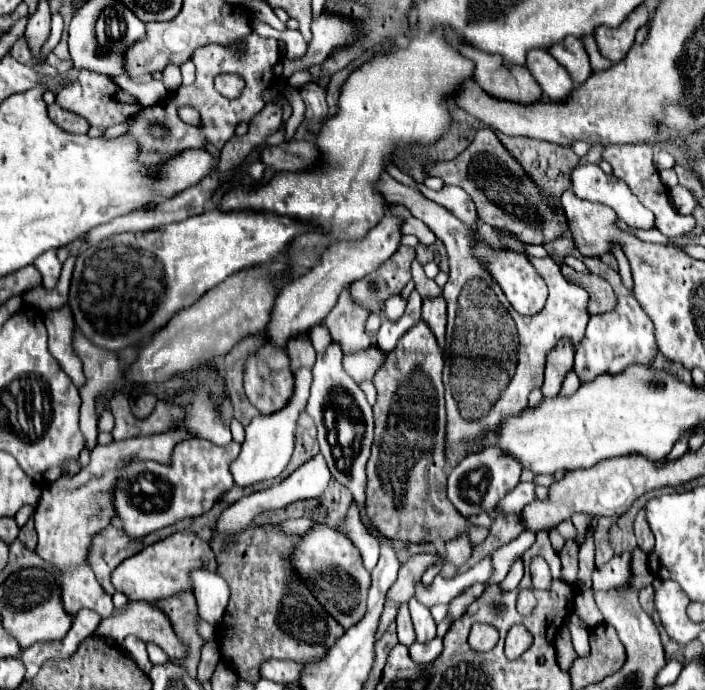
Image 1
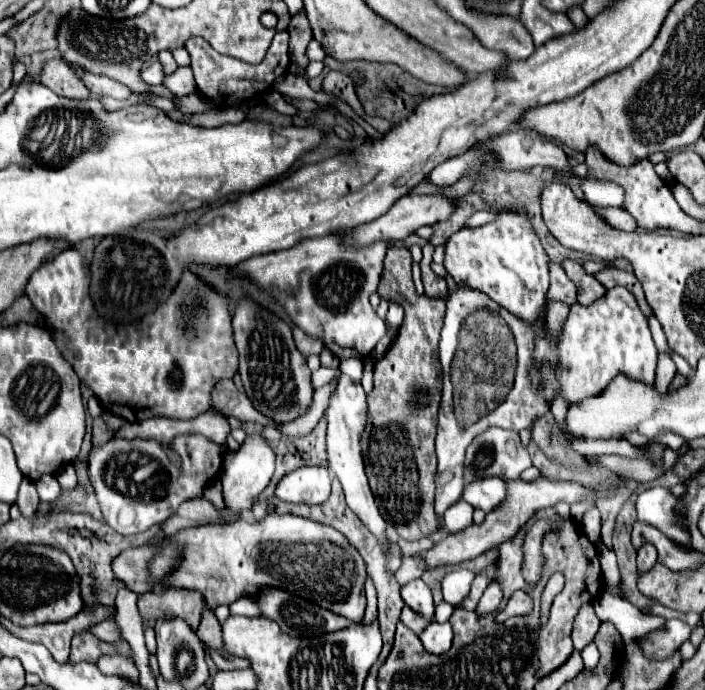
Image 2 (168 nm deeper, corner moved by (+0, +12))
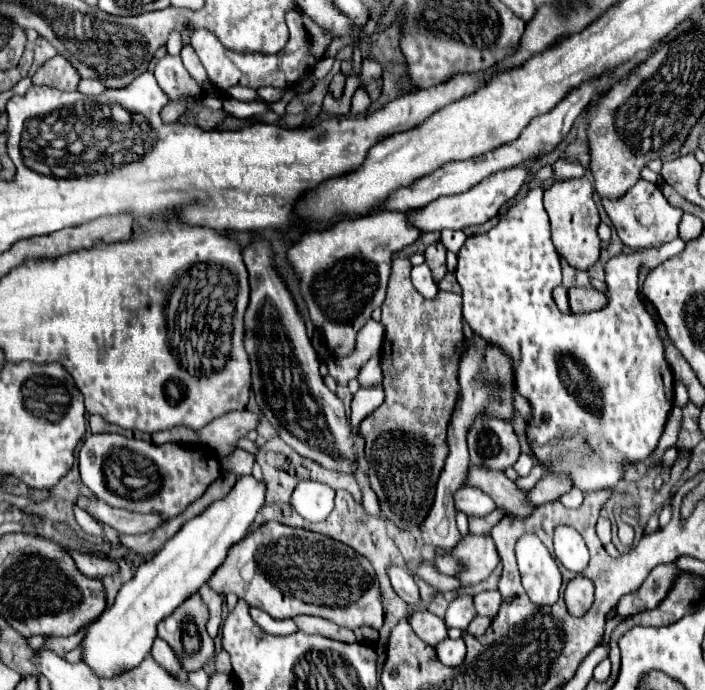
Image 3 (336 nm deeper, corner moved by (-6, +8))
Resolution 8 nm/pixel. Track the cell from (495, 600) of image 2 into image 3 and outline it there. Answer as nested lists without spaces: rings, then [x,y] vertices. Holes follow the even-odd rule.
[[[476,616],[472,620],[468,632],[472,632],[472,636],[480,636],[480,634],[484,634],[488,630],[490,624],[492,624],[492,618],[488,618],[488,616]]]

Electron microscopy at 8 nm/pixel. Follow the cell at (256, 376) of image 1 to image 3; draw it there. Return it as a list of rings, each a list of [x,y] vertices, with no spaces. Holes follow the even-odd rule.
[[[256,240],[244,248],[242,254],[250,274],[250,304],[244,316],[244,348],[250,358],[252,392],[260,412],[278,430],[280,438],[300,456],[330,470],[354,472],[350,460],[362,458],[364,440],[360,434],[352,434],[342,402],[326,388],[318,372],[318,354],[312,348],[304,320],[298,314],[290,292],[272,268],[270,246]]]

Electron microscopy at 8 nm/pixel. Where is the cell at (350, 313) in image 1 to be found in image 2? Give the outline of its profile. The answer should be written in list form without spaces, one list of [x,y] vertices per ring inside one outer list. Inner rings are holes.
[[[338,230],[338,232],[332,232],[332,234],[322,236],[322,238],[302,240],[294,248],[288,248],[288,250],[278,250],[274,254],[270,252],[270,254],[254,256],[254,258],[234,266],[234,270],[242,272],[242,274],[248,274],[264,290],[272,292],[274,288],[278,288],[280,298],[284,296],[286,304],[296,304],[296,306],[286,306],[288,308],[286,312],[290,314],[294,324],[300,326],[306,334],[318,336],[326,344],[326,348],[332,350],[334,356],[338,356],[338,358],[368,356],[376,348],[380,338],[386,334],[386,324],[384,324],[384,320],[380,320],[374,314],[368,298],[378,288],[388,244],[390,244],[388,240],[378,240],[370,246],[354,248],[354,246],[344,244],[344,230]]]

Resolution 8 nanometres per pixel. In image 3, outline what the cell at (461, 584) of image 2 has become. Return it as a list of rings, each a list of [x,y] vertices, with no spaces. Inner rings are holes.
[[[460,594],[456,600],[450,602],[444,620],[446,620],[448,628],[466,630],[474,616],[476,616],[476,610],[472,606],[472,596],[470,594]]]

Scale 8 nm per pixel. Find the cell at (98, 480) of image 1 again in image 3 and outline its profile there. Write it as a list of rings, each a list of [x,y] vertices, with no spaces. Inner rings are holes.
[[[236,410],[212,420],[196,434],[204,446],[216,450],[220,460],[226,460],[236,450],[236,442],[244,438],[246,432],[254,430],[256,424],[258,424],[258,414],[250,410]]]

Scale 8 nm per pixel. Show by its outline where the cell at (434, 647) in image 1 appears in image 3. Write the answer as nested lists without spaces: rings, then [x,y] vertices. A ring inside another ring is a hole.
[[[446,638],[440,644],[436,644],[436,654],[438,654],[438,658],[440,658],[442,664],[446,664],[446,666],[458,666],[458,664],[462,664],[462,660],[466,656],[464,640],[462,638],[458,638],[458,640]]]

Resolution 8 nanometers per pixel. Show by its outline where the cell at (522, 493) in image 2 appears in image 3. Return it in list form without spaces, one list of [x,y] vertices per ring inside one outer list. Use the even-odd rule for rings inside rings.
[[[472,466],[466,484],[488,492],[490,498],[496,502],[496,506],[504,510],[504,516],[524,518],[536,510],[536,506],[530,504],[528,500],[528,492],[520,490],[516,482],[510,480],[504,472]]]

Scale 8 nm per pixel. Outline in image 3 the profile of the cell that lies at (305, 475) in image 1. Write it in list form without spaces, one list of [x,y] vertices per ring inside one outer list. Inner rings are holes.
[[[302,480],[292,492],[292,508],[310,522],[320,522],[328,512],[332,512],[336,492],[322,482]]]

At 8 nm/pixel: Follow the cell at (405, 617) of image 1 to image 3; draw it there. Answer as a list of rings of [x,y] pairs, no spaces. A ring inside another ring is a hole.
[[[428,610],[414,612],[412,618],[410,618],[410,626],[430,646],[436,646],[438,642],[442,642],[446,638],[446,624],[444,624],[444,620],[434,616]]]

